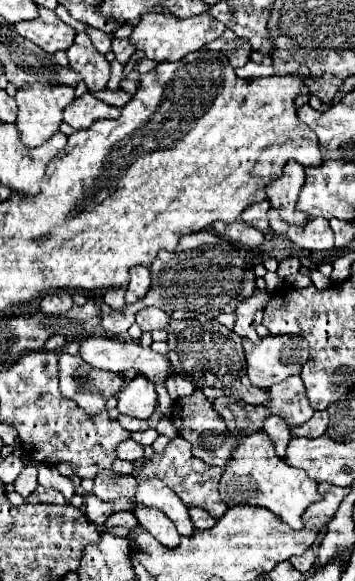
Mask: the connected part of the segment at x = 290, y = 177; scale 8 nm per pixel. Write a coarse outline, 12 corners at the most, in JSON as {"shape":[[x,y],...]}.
{"shape":[[298,162],[266,188],[270,206],[286,222],[302,224],[294,208],[306,178]]}

